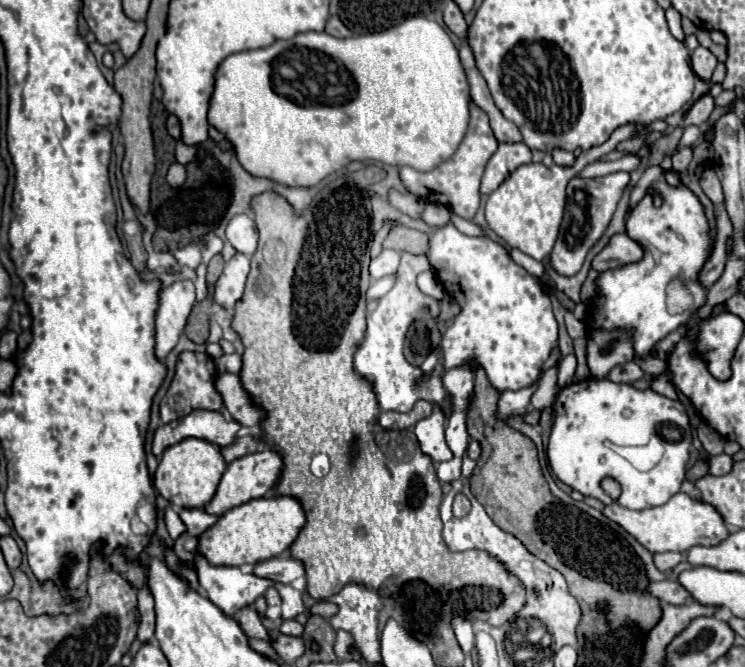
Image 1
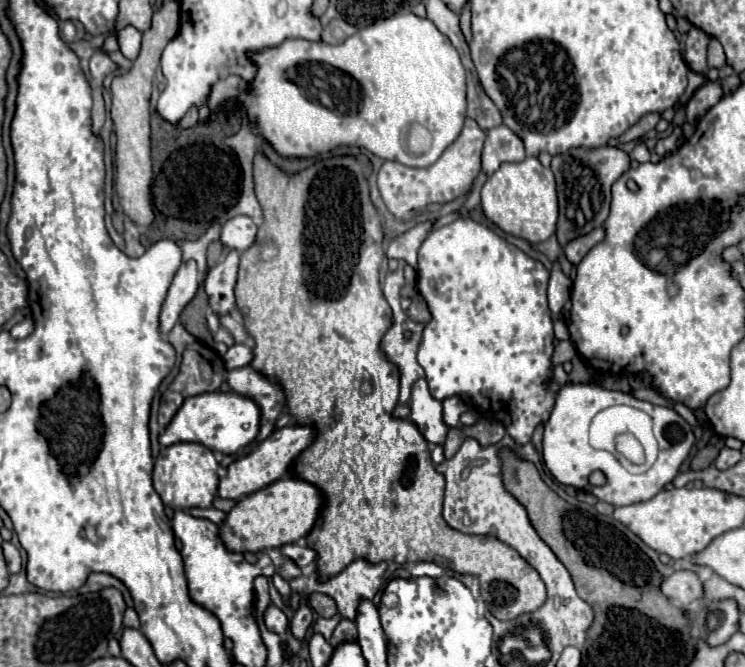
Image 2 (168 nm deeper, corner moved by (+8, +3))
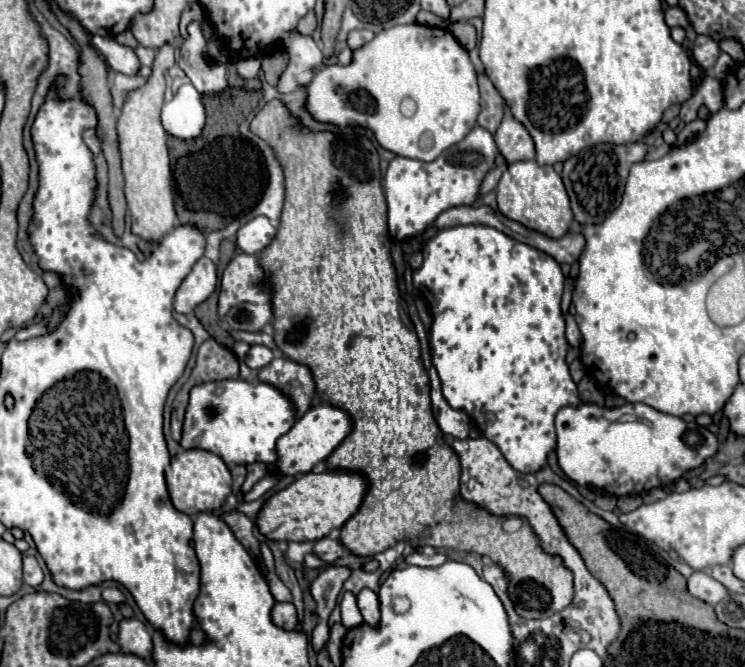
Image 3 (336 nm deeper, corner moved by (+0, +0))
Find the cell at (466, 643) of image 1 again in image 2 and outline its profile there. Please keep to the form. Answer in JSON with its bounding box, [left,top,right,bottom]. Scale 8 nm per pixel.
[410,561,446,577]

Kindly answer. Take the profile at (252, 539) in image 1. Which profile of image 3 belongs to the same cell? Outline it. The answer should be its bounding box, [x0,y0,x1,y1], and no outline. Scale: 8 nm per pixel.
[256,470,366,542]

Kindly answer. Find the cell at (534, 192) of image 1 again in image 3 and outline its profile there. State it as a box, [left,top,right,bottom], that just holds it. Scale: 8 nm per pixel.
[496,160,572,238]

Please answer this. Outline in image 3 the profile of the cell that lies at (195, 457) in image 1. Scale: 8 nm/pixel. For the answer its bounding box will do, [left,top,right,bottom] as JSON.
[166,450,232,516]

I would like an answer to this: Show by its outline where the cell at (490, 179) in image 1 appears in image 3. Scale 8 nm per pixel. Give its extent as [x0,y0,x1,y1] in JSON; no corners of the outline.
[494,110,534,164]

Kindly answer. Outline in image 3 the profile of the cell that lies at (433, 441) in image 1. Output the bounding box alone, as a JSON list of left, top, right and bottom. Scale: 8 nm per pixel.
[428,368,472,440]

